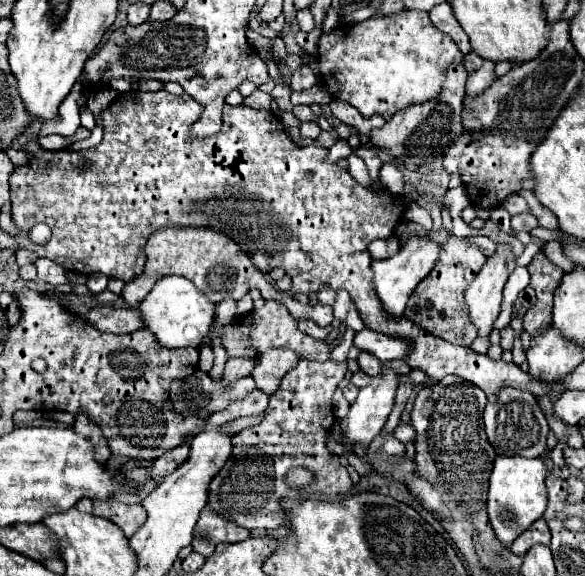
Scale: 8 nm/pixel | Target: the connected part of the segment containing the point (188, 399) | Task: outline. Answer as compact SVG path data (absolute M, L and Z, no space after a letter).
M197 369L193 375L173 381L169 399L175 411L183 417L207 417L223 411L231 401L245 399L251 391L255 391L253 377L245 377L235 381L231 387L223 387L221 381L213 381L205 371Z

